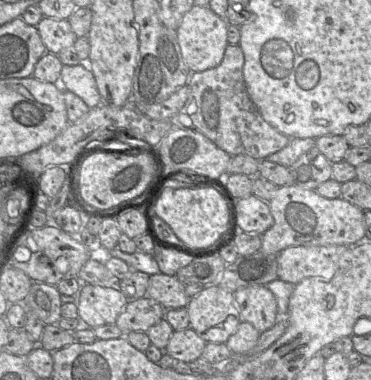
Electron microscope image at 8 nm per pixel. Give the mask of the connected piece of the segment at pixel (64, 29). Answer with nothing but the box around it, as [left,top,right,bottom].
[36,17,77,55]

